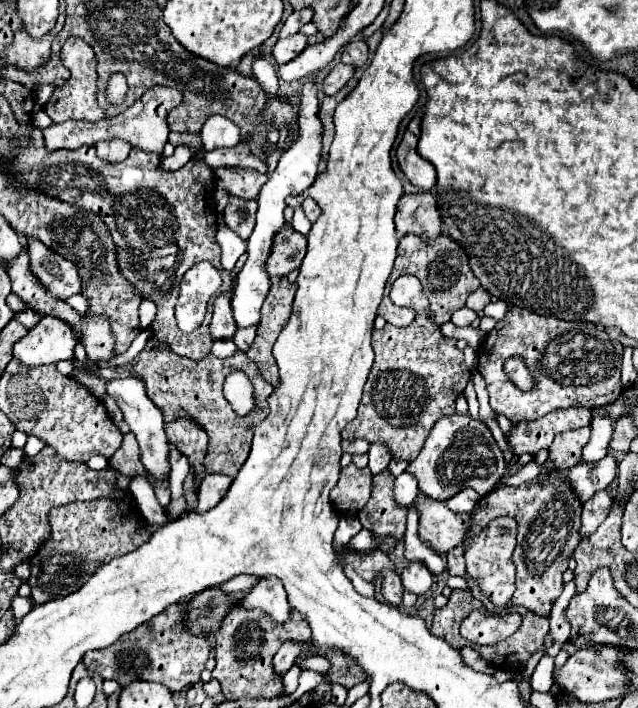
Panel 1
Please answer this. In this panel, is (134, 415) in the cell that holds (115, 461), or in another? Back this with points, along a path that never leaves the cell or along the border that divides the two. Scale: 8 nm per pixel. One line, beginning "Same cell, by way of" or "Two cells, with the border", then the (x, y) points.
Two cells, with the border (129, 431), (134, 434), (138, 441), (140, 460), (144, 468), (153, 476), (155, 480), (153, 485)

